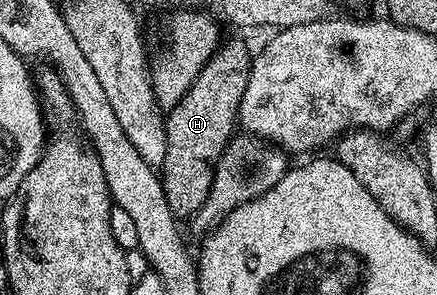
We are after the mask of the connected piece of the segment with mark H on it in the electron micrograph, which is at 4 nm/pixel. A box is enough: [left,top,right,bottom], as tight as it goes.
[160,41,252,220]

